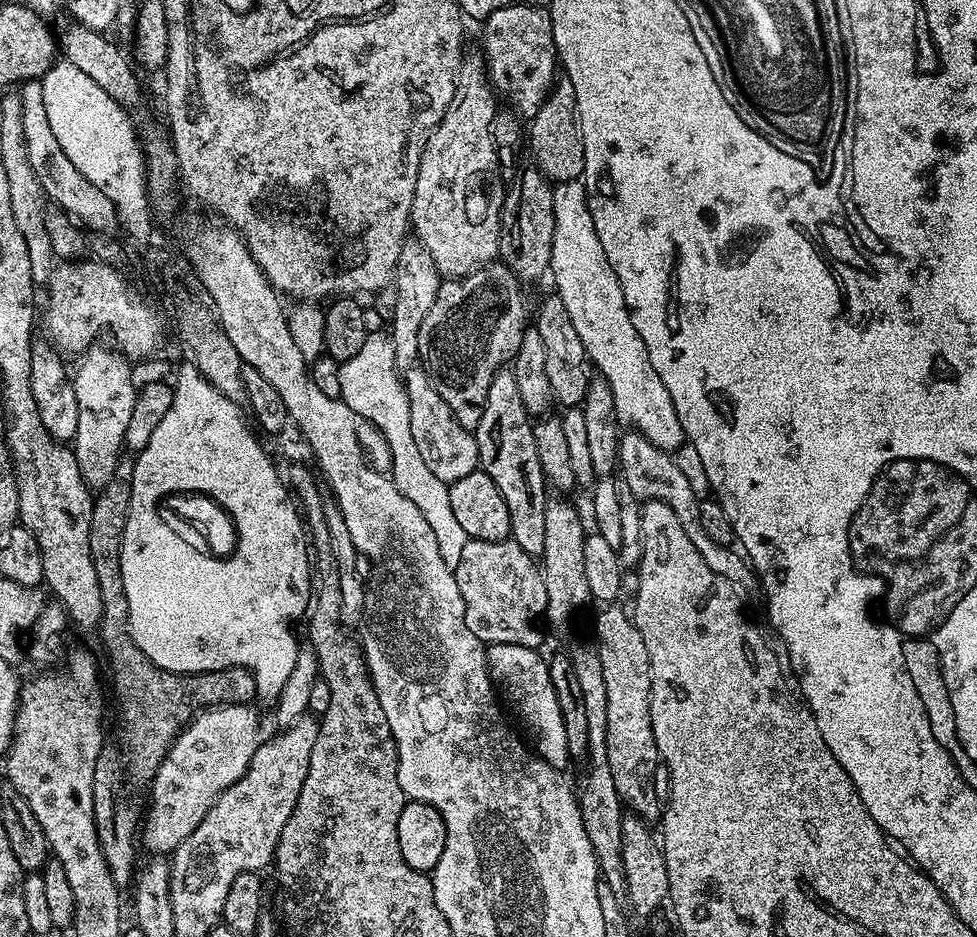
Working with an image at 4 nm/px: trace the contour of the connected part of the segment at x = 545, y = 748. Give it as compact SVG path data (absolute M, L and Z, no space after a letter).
M497 644L489 647L487 654L488 672L492 676L492 683L503 695L505 692L509 702L516 707L521 722L528 727L528 732L532 735L531 743L535 751L542 754L550 766L561 770L567 769L570 757L566 742L566 726L560 721L558 694L554 694L552 689L545 657L536 656L540 655L537 649L519 648L513 644Z

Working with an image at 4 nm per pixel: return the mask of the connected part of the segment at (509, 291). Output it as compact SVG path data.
M503 262L493 263L463 278L445 279L434 298L434 306L430 306L430 314L426 314L426 322L422 322L422 330L418 334L419 367L430 378L434 390L442 394L442 402L450 406L454 418L458 418L460 425L469 430L475 430L478 422L482 422L482 410L486 406L486 394L490 394L494 374L515 357L522 346L524 333L530 327L528 300L520 288L523 288L521 281Z

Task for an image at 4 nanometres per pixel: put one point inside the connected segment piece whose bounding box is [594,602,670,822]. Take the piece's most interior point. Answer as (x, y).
(642, 778)

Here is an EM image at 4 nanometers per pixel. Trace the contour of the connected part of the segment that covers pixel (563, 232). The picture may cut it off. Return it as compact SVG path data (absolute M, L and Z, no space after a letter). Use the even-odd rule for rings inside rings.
M583 179L555 185L552 197L556 221L550 276L556 279L555 295L562 298L591 367L596 367L595 371L608 381L610 394L614 394L617 421L641 432L663 452L675 453L686 443L678 410L674 410L670 390L662 386L662 378L650 366L650 354L642 338L638 338L638 330L634 330L622 286L606 258L606 250L602 250L602 242L598 242Z

